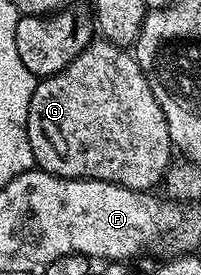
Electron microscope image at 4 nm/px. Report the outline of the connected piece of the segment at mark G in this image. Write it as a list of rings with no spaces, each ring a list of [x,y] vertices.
[[[101,38],[91,42],[75,60],[68,62],[68,66],[64,66],[64,70],[60,70],[51,76],[43,76],[35,83],[34,93],[28,106],[26,133],[28,134],[28,142],[32,146],[35,165],[41,171],[51,172],[54,176],[66,176],[70,180],[107,180],[110,184],[134,188],[137,192],[153,189],[155,187],[153,184],[161,182],[162,175],[165,174],[166,167],[170,164],[170,152],[172,153],[168,122],[164,118],[164,110],[160,110],[160,106],[140,70],[140,66],[127,49],[117,48],[115,44],[110,44],[107,40]]]

